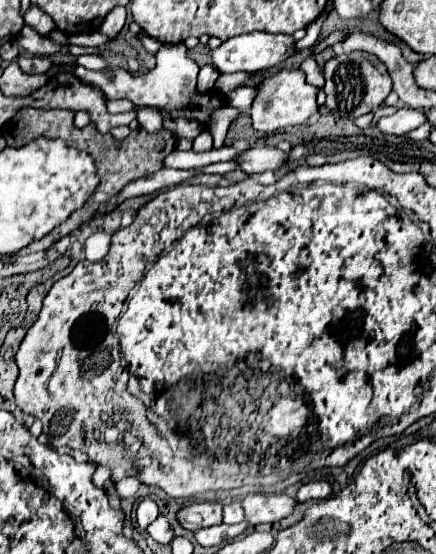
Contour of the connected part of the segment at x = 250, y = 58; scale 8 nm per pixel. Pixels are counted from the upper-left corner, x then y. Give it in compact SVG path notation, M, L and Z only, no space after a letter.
M254 31L254 33L236 35L236 37L222 41L220 47L208 51L208 57L212 59L212 63L216 65L216 69L220 73L236 73L236 71L264 71L264 69L278 67L292 53L294 53L292 35L284 35L284 33L272 35L272 33L264 33L264 31Z

